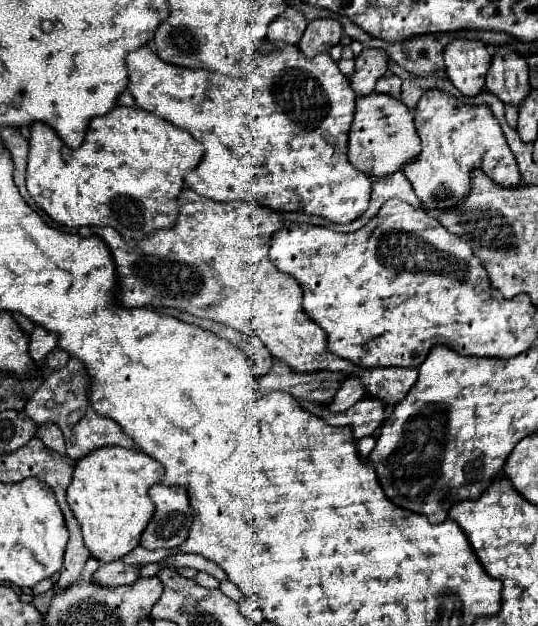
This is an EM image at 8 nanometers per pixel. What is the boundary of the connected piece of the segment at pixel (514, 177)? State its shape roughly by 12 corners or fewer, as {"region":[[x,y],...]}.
{"region":[[427,90],[421,152],[403,168],[427,208],[449,208],[481,168],[521,184],[487,104]]}

